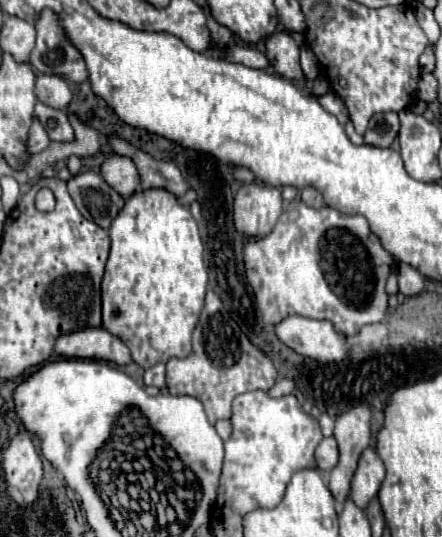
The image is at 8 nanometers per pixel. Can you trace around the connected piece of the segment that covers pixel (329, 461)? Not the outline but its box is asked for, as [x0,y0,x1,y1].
[316,437,338,473]

